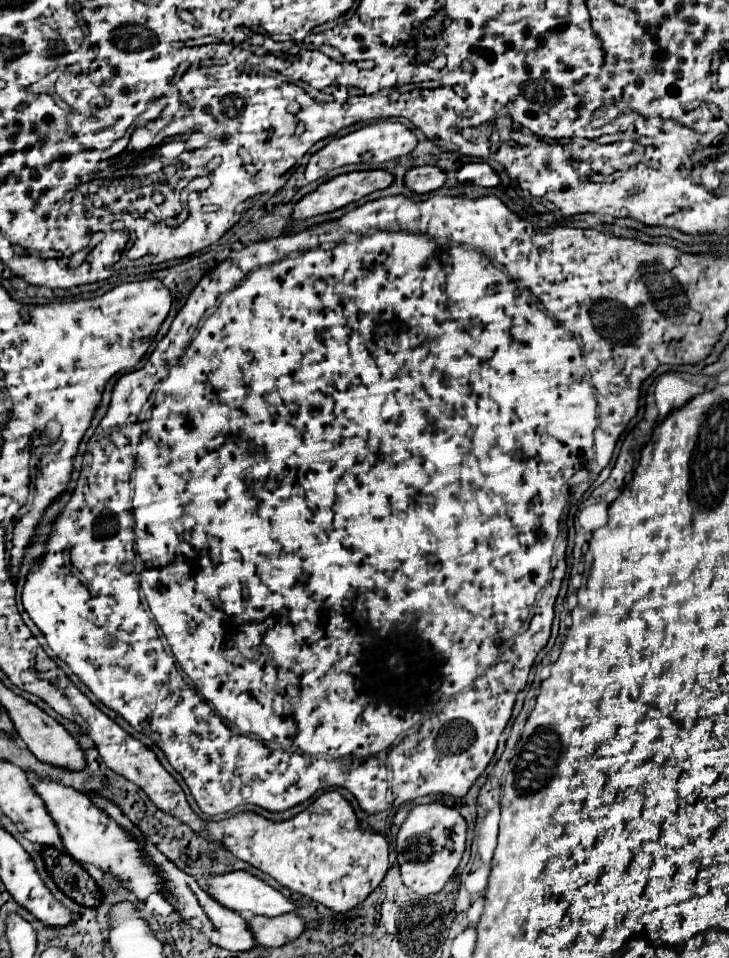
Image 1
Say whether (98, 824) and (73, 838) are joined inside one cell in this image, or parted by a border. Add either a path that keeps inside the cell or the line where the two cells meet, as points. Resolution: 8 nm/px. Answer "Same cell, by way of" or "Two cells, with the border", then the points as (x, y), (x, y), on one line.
Same cell, by way of (85, 839)

